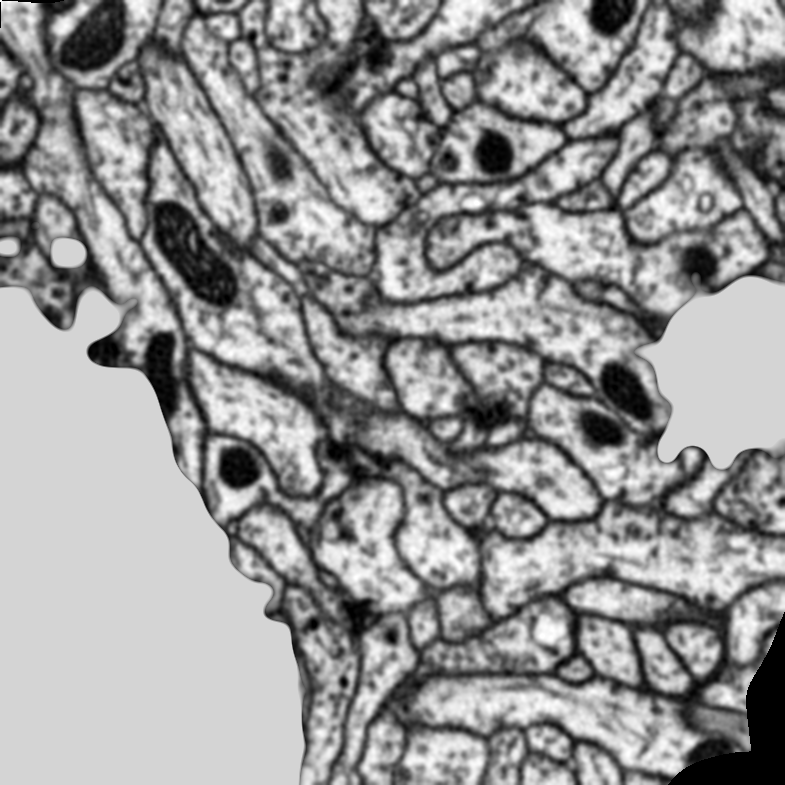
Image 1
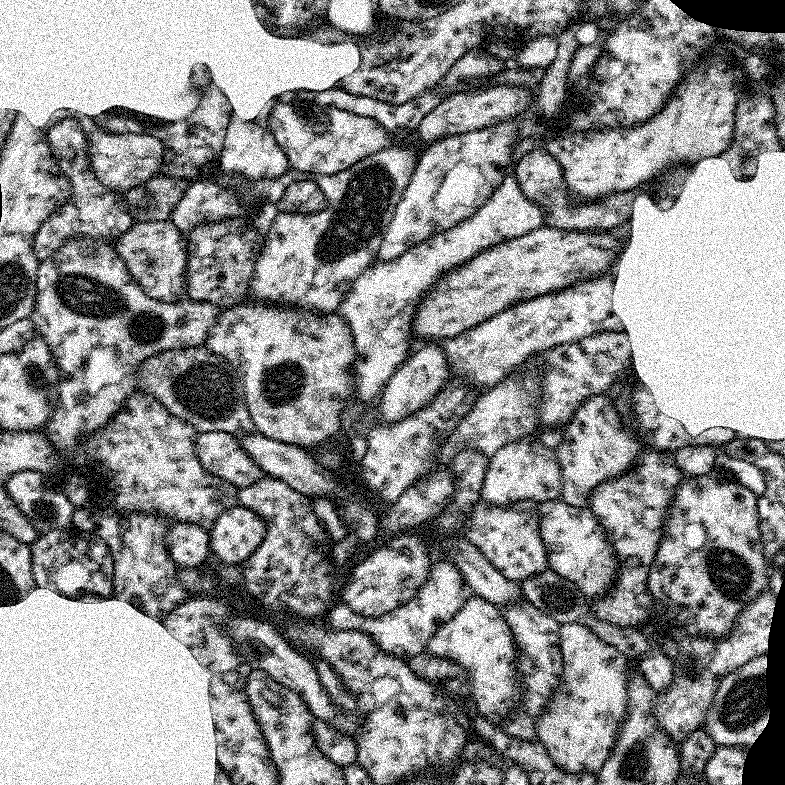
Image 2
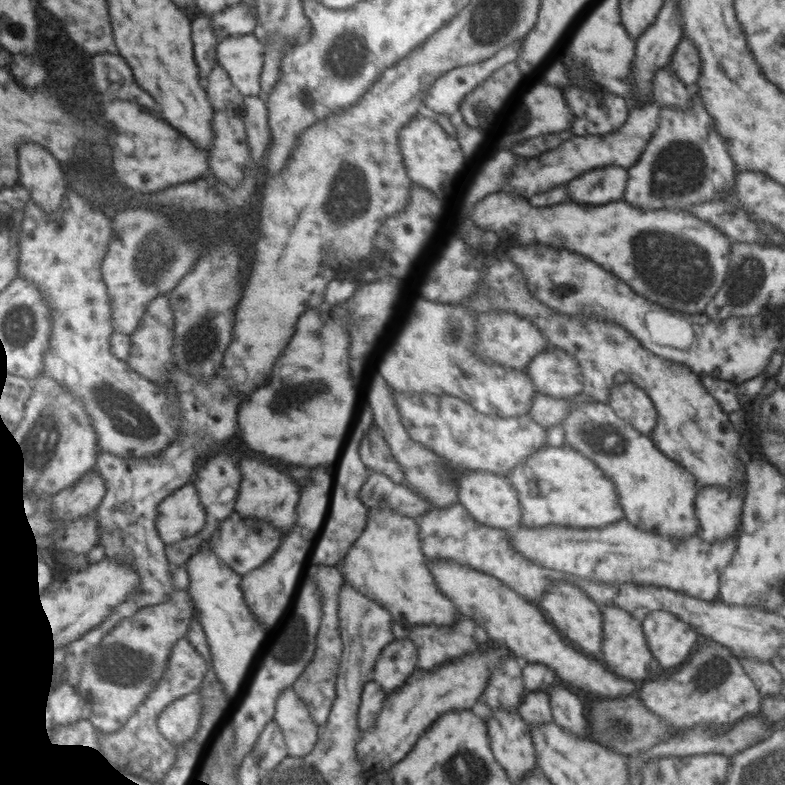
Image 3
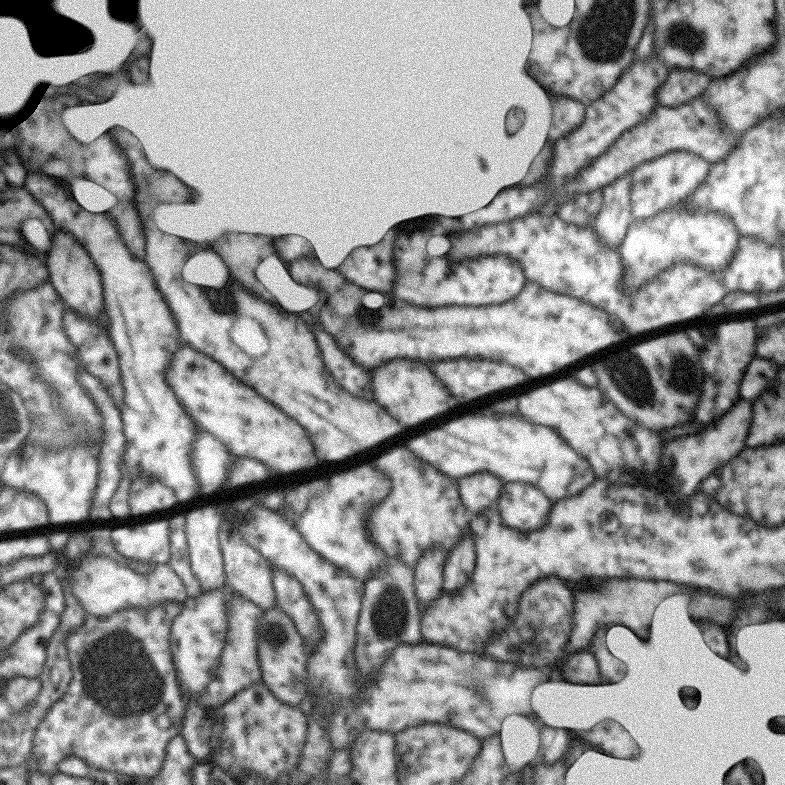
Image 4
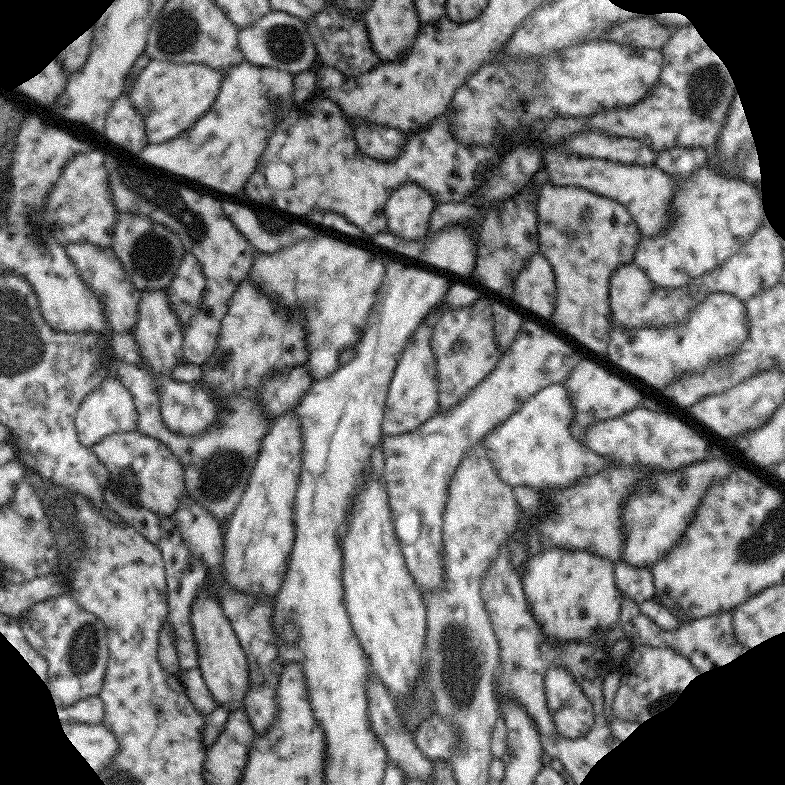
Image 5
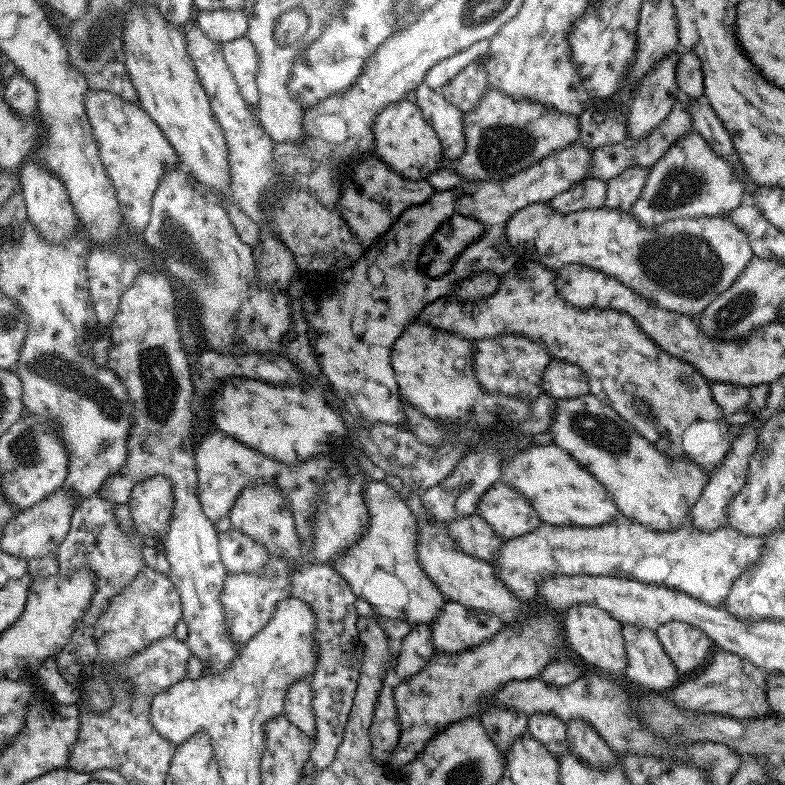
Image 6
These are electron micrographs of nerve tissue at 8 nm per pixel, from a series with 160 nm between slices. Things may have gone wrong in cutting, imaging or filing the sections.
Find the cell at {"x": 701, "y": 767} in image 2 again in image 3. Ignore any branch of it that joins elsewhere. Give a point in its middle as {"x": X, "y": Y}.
{"x": 684, "y": 64}

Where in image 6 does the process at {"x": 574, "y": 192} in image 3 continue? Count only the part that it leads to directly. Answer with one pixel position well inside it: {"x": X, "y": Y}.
{"x": 622, "y": 192}

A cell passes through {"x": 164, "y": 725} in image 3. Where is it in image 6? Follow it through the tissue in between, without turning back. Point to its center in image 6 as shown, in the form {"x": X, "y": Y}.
{"x": 233, "y": 708}

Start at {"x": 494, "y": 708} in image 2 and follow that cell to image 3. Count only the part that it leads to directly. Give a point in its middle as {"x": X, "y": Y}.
{"x": 688, "y": 164}

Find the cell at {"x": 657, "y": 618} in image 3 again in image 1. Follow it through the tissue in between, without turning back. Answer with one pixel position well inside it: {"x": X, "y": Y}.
{"x": 701, "y": 649}

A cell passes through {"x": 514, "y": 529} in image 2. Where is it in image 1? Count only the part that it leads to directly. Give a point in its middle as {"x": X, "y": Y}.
{"x": 671, "y": 280}

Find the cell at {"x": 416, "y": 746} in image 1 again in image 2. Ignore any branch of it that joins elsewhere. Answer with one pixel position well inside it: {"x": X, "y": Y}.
{"x": 20, "y": 389}

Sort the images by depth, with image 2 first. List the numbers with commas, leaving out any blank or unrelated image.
2, 5, 4, 1, 6, 3

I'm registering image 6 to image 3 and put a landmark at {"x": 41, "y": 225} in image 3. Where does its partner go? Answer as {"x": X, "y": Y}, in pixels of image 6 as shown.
{"x": 35, "y": 222}

